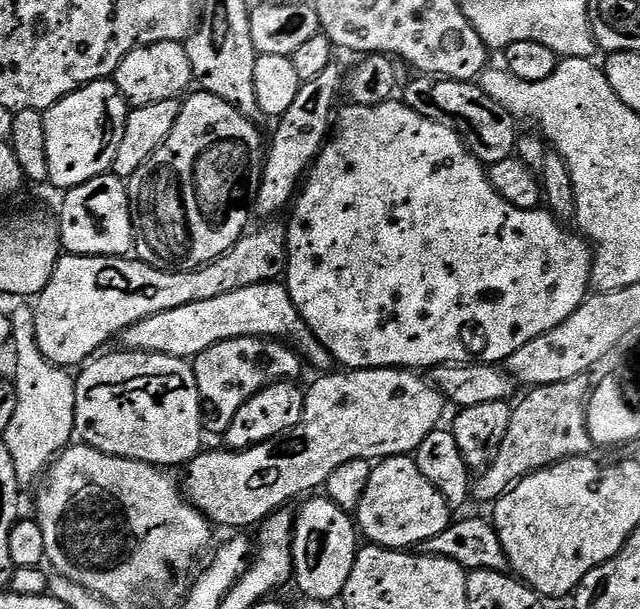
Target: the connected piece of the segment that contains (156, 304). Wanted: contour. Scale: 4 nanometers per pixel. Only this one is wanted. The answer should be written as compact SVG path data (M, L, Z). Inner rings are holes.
M286 225L284 227L267 226L264 230L257 231L256 234L251 232L240 238L239 243L232 250L226 250L211 265L187 268L182 272L175 268L164 268L159 264L150 266L147 262L134 262L134 257L131 256L90 258L84 254L64 253L60 257L59 263L55 265L55 275L52 276L51 283L37 298L37 302L39 302L39 334L37 333L39 347L43 349L43 354L49 361L54 362L55 365L64 368L79 368L92 356L98 355L104 349L102 346L110 338L118 339L124 330L145 320L150 314L181 308L185 304L193 304L201 300L213 300L213 296L225 296L242 286L282 279L286 275L289 265L288 237L289 230Z

